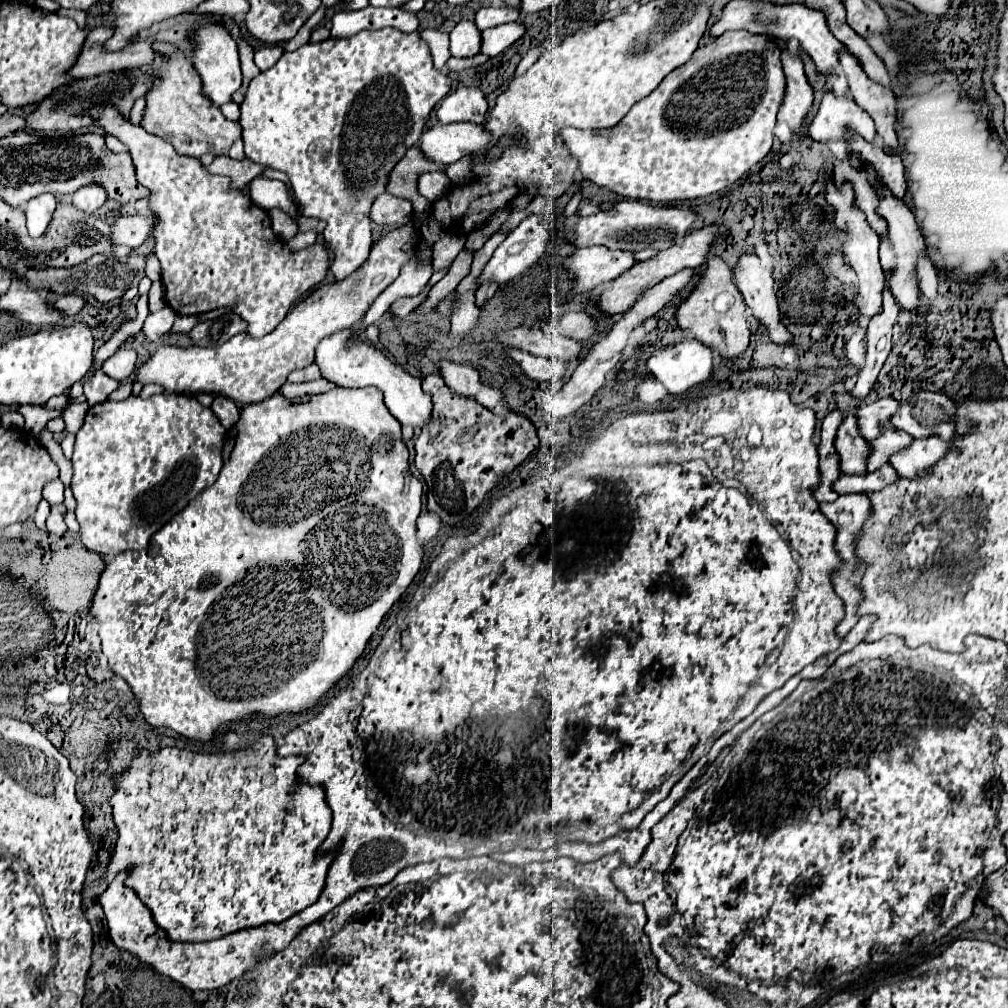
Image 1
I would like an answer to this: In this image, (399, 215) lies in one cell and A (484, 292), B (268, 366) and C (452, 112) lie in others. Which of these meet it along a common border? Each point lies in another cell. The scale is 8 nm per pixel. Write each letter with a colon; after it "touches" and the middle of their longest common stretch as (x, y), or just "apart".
A: apart
B: touches (402, 224)
C: apart

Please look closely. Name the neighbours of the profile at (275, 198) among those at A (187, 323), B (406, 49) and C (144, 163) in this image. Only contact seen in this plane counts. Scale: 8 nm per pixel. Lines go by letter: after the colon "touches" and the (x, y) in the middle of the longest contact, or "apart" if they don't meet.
A: apart
B: touches (293, 197)
C: touches (257, 205)

